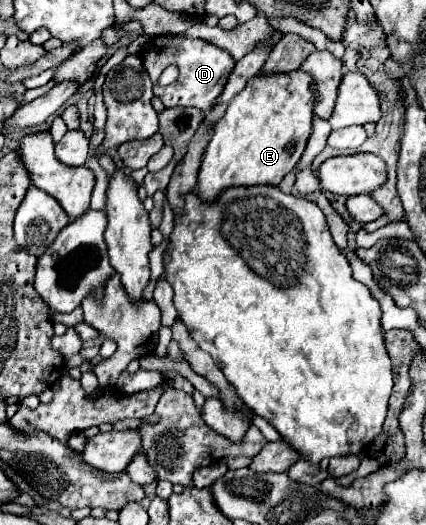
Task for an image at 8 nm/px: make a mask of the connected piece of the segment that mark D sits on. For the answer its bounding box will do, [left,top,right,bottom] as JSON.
[141,36,235,112]

